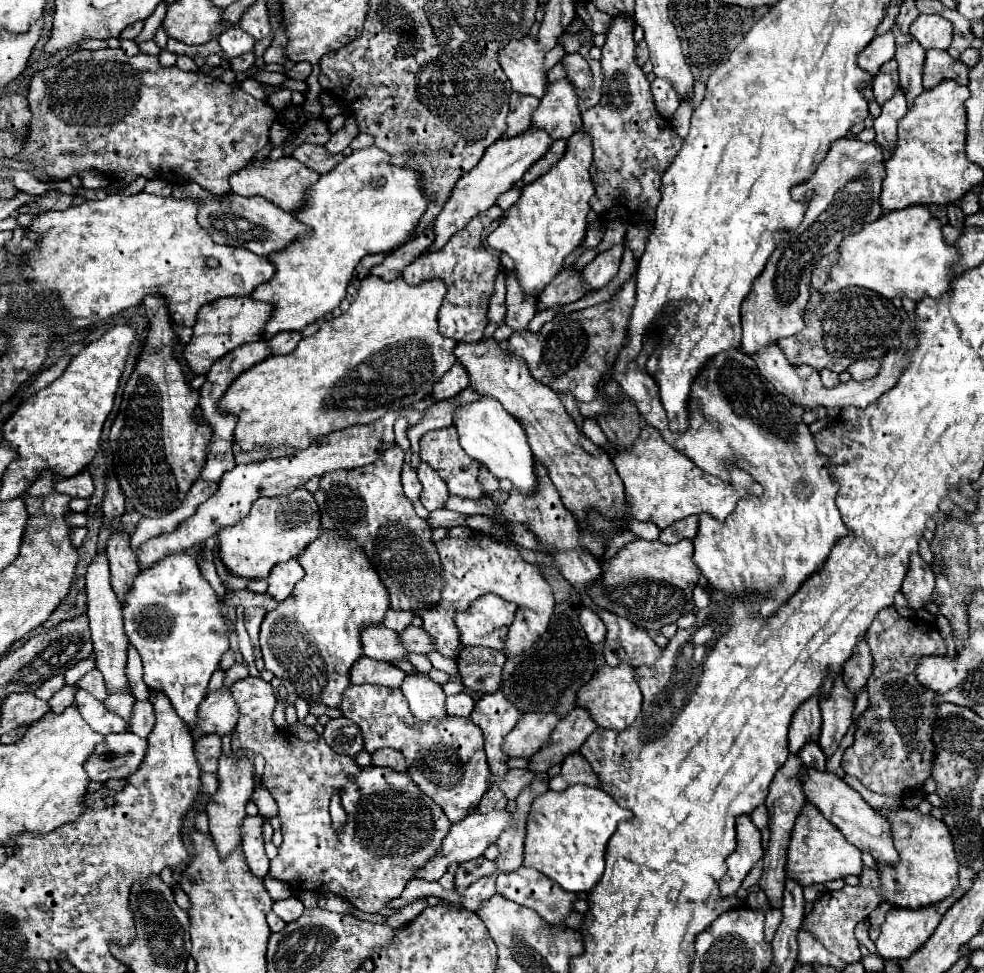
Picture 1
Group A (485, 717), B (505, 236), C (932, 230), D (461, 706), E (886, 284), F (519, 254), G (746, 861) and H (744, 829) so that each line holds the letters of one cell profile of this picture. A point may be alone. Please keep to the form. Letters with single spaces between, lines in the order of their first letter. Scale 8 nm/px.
A
B F
C E
D
G H

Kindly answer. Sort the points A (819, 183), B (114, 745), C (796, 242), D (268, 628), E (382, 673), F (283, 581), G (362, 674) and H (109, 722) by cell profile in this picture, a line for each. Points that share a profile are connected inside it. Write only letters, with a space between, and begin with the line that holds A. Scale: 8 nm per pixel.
A C
B
D
E G
F
H

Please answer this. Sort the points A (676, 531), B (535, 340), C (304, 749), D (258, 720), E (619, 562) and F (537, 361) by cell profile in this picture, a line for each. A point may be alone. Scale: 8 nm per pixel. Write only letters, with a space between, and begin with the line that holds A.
A
B F
C D
E

